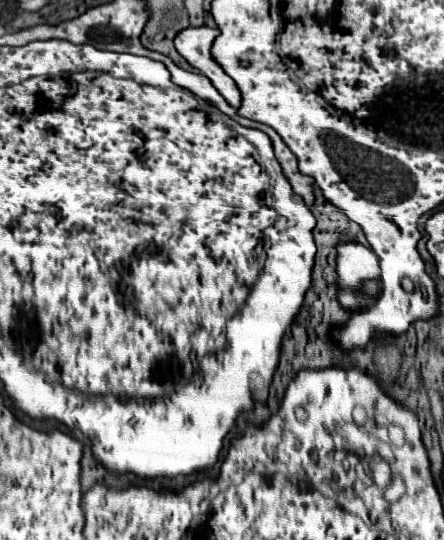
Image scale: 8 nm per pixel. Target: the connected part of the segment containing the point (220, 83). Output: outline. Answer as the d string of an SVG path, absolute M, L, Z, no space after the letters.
M186 27L182 29L176 39L176 51L194 67L198 69L202 75L206 75L214 87L218 89L218 93L232 105L238 109L240 105L240 91L234 85L234 81L222 71L222 67L214 61L212 57L212 43L214 39L220 35L218 29L212 27Z

